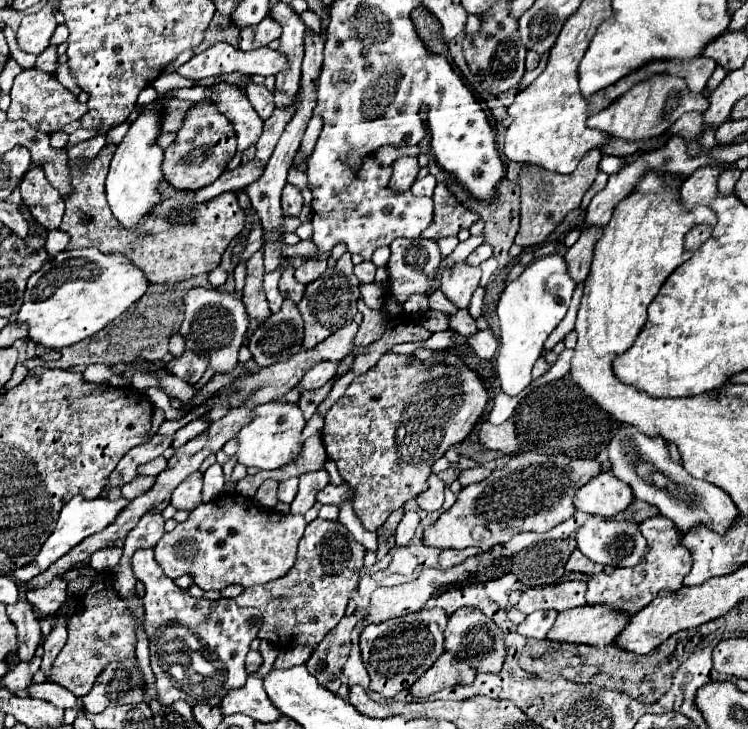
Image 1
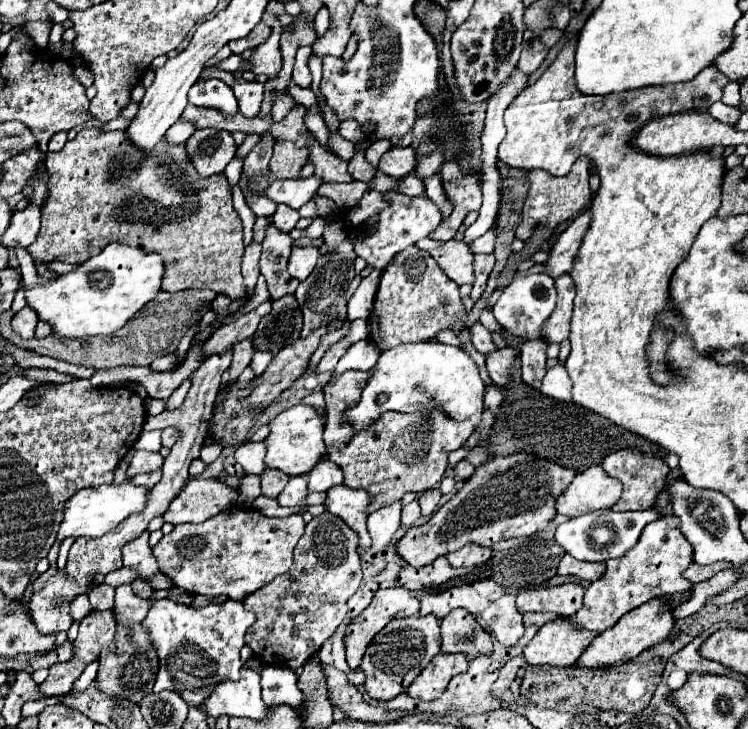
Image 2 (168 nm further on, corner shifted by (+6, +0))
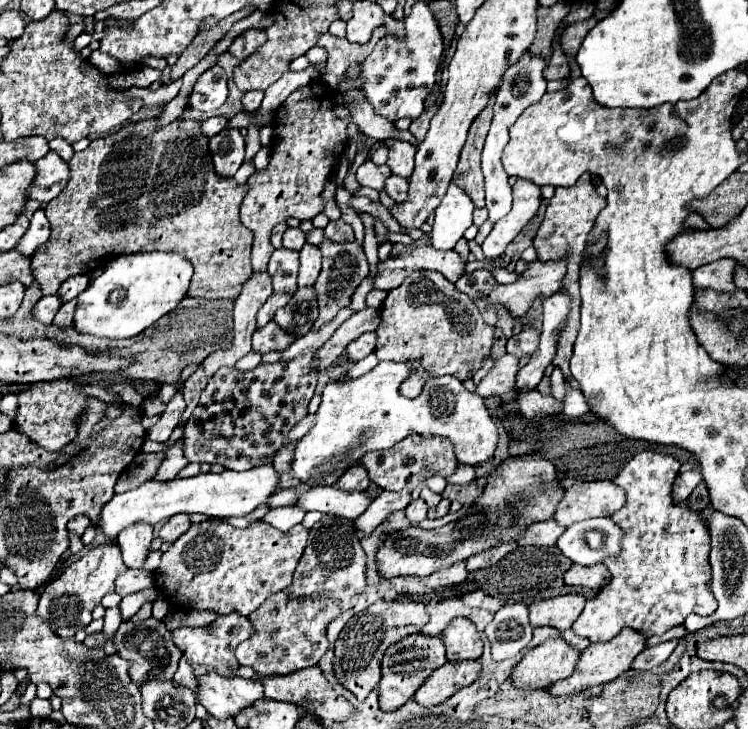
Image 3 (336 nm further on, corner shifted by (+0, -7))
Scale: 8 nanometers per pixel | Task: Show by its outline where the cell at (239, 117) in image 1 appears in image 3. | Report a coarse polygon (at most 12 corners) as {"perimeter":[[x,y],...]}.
{"perimeter":[[215,65],[197,79],[189,105],[199,111],[221,107],[227,75]]}

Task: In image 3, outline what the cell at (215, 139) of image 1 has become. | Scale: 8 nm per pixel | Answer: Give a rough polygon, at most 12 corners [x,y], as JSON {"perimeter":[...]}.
{"perimeter":[[239,129],[209,139],[215,173],[233,177],[243,163]]}

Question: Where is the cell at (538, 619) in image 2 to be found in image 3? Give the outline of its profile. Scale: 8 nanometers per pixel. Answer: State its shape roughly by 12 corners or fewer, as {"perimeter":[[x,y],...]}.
{"perimeter":[[637,453],[613,479],[621,555],[571,631],[647,637],[711,615],[709,537],[673,505],[679,461]]}

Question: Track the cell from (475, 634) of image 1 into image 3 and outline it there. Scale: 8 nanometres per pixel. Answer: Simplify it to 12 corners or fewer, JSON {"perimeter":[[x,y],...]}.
{"perimeter":[[469,619],[441,633],[449,661],[479,659],[483,641]]}

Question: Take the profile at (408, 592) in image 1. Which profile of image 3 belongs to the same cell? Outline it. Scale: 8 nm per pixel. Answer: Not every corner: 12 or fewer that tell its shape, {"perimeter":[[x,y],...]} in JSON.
{"perimeter":[[377,601],[335,641],[335,675],[359,701],[383,651],[429,621],[423,603]]}

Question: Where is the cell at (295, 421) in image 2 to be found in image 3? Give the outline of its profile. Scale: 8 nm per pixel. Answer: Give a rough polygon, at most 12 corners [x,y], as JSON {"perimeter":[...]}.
{"perimeter":[[411,363],[327,383],[291,477],[333,485],[411,431],[487,461],[497,427],[455,375],[401,395]]}

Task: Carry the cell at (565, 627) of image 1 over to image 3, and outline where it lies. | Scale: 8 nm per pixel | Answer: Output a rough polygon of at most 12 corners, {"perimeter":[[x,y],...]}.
{"perimeter":[[545,639],[521,659],[519,687],[549,687],[575,671],[581,651]]}

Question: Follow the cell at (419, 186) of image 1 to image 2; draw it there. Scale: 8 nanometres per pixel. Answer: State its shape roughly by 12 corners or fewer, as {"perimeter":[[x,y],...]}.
{"perimeter":[[417,176],[401,178],[397,186],[391,190],[407,194],[421,196],[425,186]]}

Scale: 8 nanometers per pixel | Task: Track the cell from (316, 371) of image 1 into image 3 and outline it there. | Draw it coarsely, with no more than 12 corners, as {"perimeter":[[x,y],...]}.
{"perimeter":[[375,333],[347,345],[345,359],[359,361],[375,351]]}

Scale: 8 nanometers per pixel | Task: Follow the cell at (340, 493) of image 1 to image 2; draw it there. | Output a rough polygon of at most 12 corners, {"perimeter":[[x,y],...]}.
{"perimeter":[[335,486],[325,508],[371,546],[367,532],[369,492]]}

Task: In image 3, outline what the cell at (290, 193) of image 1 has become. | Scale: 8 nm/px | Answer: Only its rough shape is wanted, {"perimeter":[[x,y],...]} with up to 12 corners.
{"perimeter":[[289,227],[283,235],[283,247],[301,251],[305,233]]}

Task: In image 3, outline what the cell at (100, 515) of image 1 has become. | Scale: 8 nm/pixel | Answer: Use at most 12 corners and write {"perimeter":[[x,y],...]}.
{"perimeter":[[273,465],[147,481],[93,523],[117,537],[177,513],[243,517],[277,489]]}

